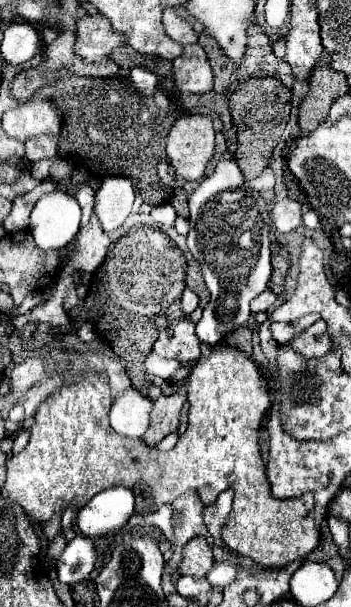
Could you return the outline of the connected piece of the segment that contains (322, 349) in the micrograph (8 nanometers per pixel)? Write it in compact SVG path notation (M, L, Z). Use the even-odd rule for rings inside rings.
M324 320L314 322L310 328L306 328L298 338L294 338L290 342L290 346L302 354L304 358L322 358L330 352L330 336L328 336L328 326L324 324Z

